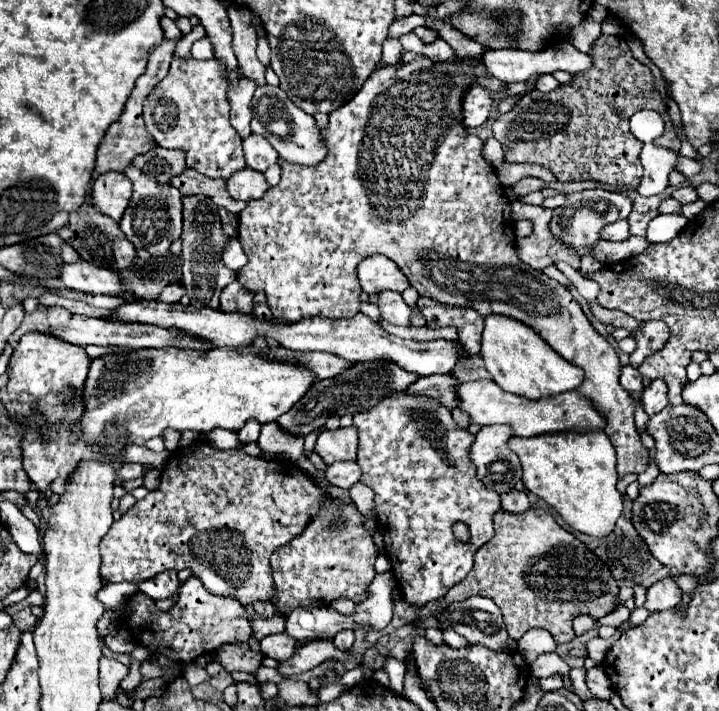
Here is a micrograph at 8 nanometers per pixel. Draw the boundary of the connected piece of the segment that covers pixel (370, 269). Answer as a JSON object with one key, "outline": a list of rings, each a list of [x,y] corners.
{"outline":[[[385,256],[365,258],[357,268],[357,276],[363,292],[367,294],[377,294],[383,290],[403,292],[409,288],[409,280],[399,270],[399,266],[393,260],[387,260]]]}

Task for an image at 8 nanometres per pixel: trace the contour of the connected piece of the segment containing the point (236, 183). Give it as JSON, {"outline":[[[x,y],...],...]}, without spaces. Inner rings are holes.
{"outline":[[[245,168],[243,172],[237,172],[235,176],[231,176],[231,180],[227,180],[227,190],[233,198],[237,200],[253,200],[253,198],[261,198],[267,194],[271,186],[267,184],[265,174],[255,172],[251,168]]]}

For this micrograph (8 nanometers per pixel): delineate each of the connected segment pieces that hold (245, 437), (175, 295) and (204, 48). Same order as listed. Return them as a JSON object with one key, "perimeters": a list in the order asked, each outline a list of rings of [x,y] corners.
{"perimeters":[[[[249,420],[249,422],[237,432],[237,436],[239,436],[239,440],[241,440],[243,444],[247,444],[247,442],[257,442],[259,430],[261,430],[261,424],[259,424],[257,420]]],[[[171,284],[167,286],[161,294],[159,294],[159,300],[163,302],[179,302],[179,298],[185,294],[185,288],[181,284]]],[[[207,38],[197,40],[197,42],[193,44],[193,48],[191,48],[191,56],[193,56],[195,60],[209,60],[209,58],[213,58],[213,56],[215,56],[215,48],[213,48],[211,40],[207,40]]]]}

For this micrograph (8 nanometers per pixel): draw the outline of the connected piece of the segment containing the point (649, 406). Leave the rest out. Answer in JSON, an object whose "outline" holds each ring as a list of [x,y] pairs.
{"outline":[[[653,380],[643,392],[641,392],[641,404],[647,416],[653,416],[661,412],[669,402],[667,402],[667,384],[663,380]]]}

